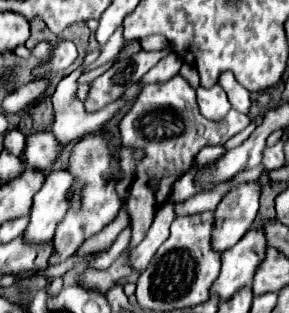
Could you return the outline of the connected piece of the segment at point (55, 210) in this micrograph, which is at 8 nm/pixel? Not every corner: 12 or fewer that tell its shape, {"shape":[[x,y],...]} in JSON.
{"shape":[[48,172],[34,196],[28,242],[48,242],[70,208],[76,176]]}

